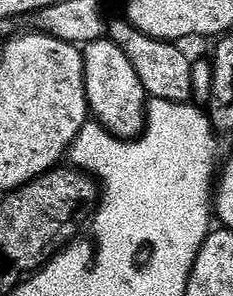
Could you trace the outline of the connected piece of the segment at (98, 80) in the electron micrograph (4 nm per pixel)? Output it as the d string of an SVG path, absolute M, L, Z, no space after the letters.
M108 40L89 41L82 49L84 54L84 90L88 96L88 107L91 116L99 124L105 126L109 133L113 133L114 136L121 139L135 139L143 133L146 124L144 85L140 81L138 71L132 66L132 61L127 52L121 46L119 49L114 42Z

